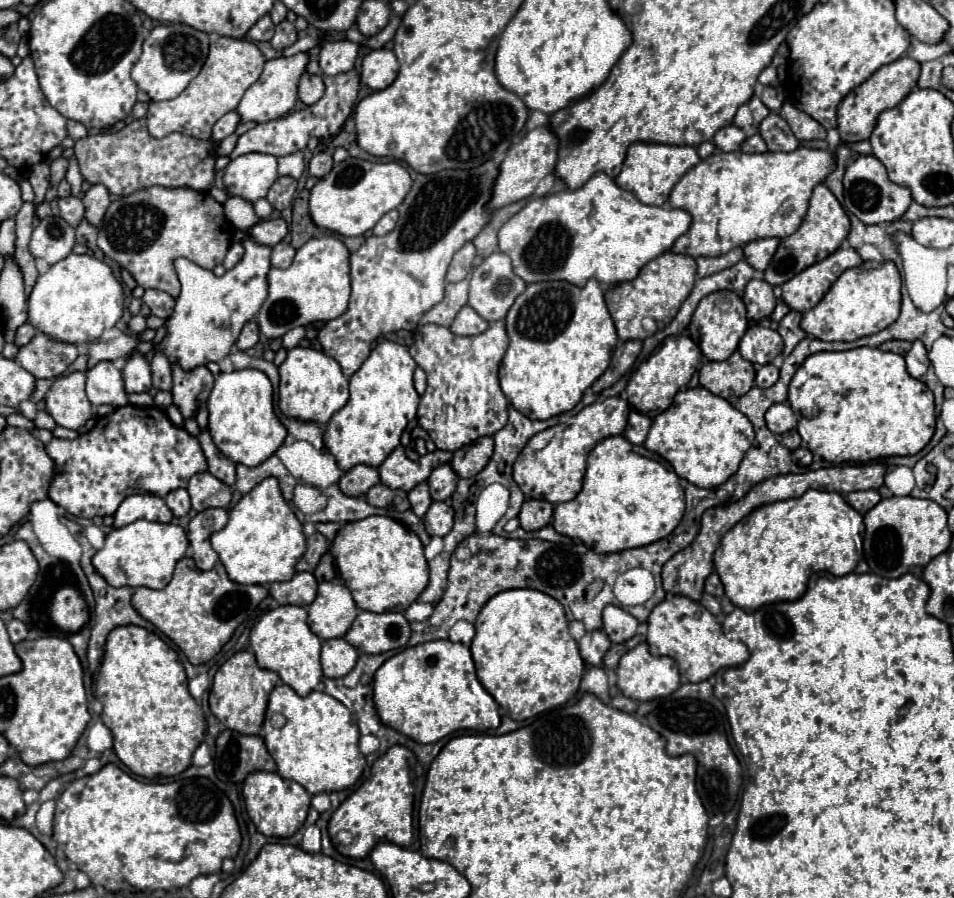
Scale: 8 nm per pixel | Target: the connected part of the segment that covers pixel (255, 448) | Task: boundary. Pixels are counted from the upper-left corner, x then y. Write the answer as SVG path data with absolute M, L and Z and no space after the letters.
M260 370L220 372L208 398L208 430L218 450L232 462L244 466L258 466L270 458L286 438L286 428L274 412L274 388L268 376Z

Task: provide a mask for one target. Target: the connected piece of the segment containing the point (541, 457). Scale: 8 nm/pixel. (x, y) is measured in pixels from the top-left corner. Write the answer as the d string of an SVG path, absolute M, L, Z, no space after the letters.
M606 398L586 406L576 415L576 424L569 425L562 432L556 428L542 430L528 440L518 460L514 462L514 482L528 498L544 498L552 504L576 498L576 494L582 490L582 478L586 472L586 450L590 452L600 440L608 436L622 434L628 424L628 414L630 406L626 400Z

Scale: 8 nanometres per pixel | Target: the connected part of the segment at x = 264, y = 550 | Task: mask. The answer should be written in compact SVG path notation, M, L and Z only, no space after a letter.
M266 478L230 510L228 524L210 536L228 576L236 584L272 584L294 576L294 566L306 550L306 536L296 514L286 504L276 478Z

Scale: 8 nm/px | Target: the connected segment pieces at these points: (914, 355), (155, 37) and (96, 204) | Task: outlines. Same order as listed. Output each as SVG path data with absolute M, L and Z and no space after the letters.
M916 340L912 344L912 350L906 354L906 368L910 372L910 376L914 378L922 378L926 374L930 366L930 360L928 360L928 352L924 348L924 344L920 340Z
M160 24L144 40L142 56L132 68L132 80L144 90L150 100L176 98L192 78L198 76L208 56L208 34L186 24Z
M94 184L90 186L90 190L84 194L84 204L86 204L86 220L94 226L100 226L104 212L110 204L110 194L108 188L102 184Z

